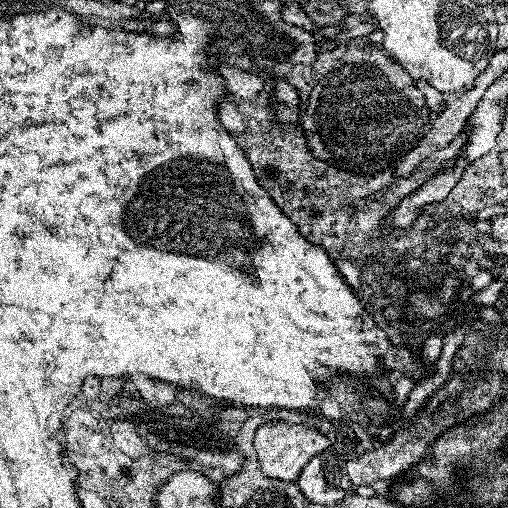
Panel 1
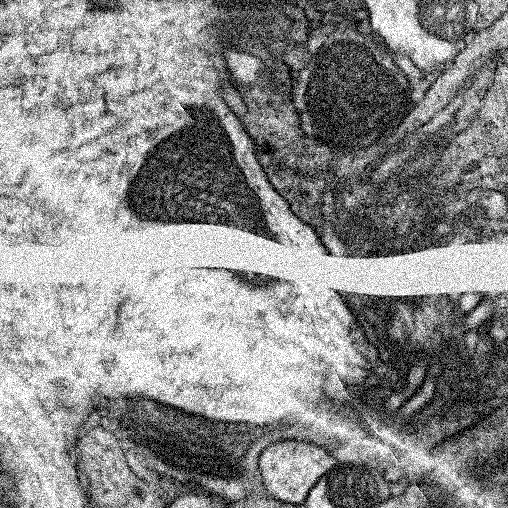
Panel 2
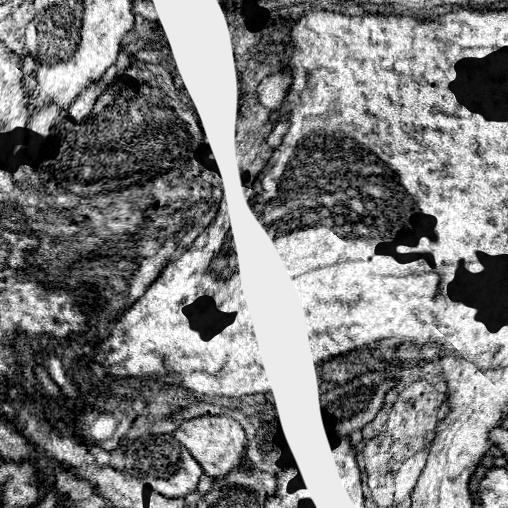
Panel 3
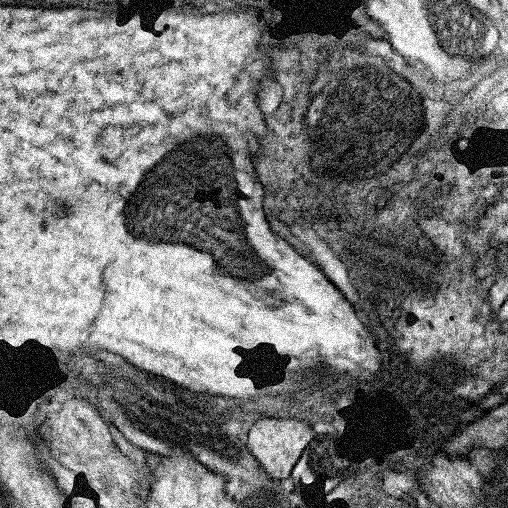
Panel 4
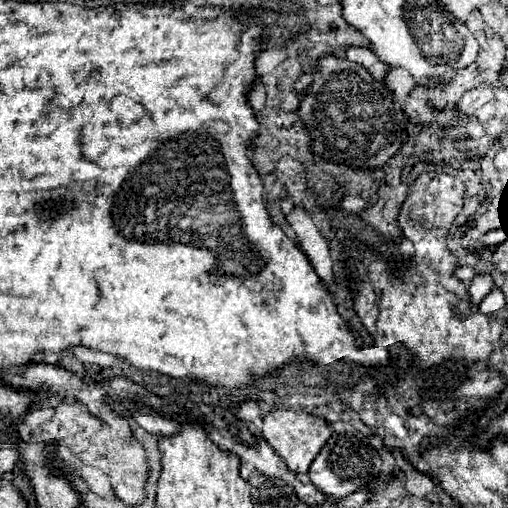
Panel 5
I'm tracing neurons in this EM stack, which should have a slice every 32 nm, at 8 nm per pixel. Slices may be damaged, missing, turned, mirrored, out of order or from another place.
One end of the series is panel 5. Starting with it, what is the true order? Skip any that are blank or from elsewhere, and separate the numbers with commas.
5, 4, 3, 2, 1

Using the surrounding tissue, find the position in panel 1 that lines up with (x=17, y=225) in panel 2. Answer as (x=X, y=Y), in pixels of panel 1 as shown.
(x=3, y=229)

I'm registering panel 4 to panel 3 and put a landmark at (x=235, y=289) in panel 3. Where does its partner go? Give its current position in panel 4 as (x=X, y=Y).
(x=221, y=286)

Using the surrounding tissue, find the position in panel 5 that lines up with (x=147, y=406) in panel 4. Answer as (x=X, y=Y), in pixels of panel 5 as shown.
(x=139, y=399)

